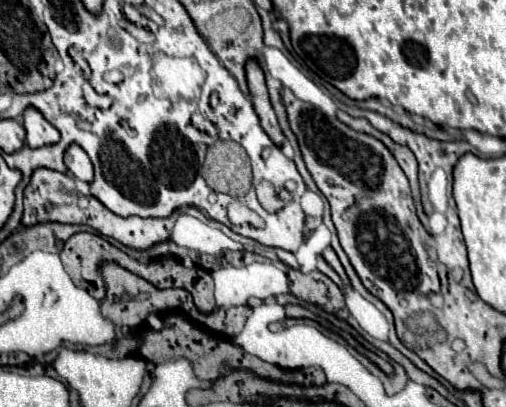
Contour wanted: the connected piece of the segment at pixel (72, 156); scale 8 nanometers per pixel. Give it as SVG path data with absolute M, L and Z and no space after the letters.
M75 144L69 146L65 152L65 166L77 180L81 180L85 184L93 182L93 164L91 164L89 156Z

